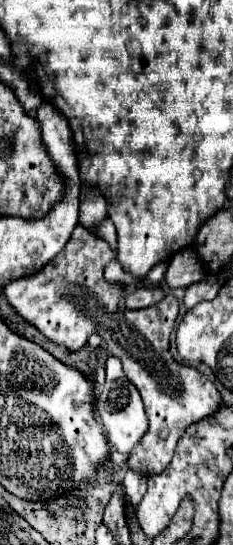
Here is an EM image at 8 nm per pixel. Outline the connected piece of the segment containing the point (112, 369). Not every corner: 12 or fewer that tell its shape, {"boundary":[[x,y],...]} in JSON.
{"boundary":[[118,358],[106,362],[96,388],[96,414],[118,452],[146,432],[136,386]]}

